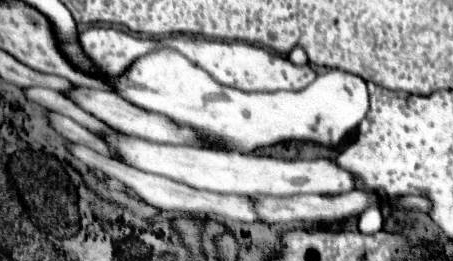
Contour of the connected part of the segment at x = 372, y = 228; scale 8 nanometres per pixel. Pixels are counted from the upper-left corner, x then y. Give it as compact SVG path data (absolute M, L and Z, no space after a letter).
M371 204L365 212L363 212L363 232L365 234L375 234L379 232L383 226L383 216L381 216L381 208L377 208L375 204Z

